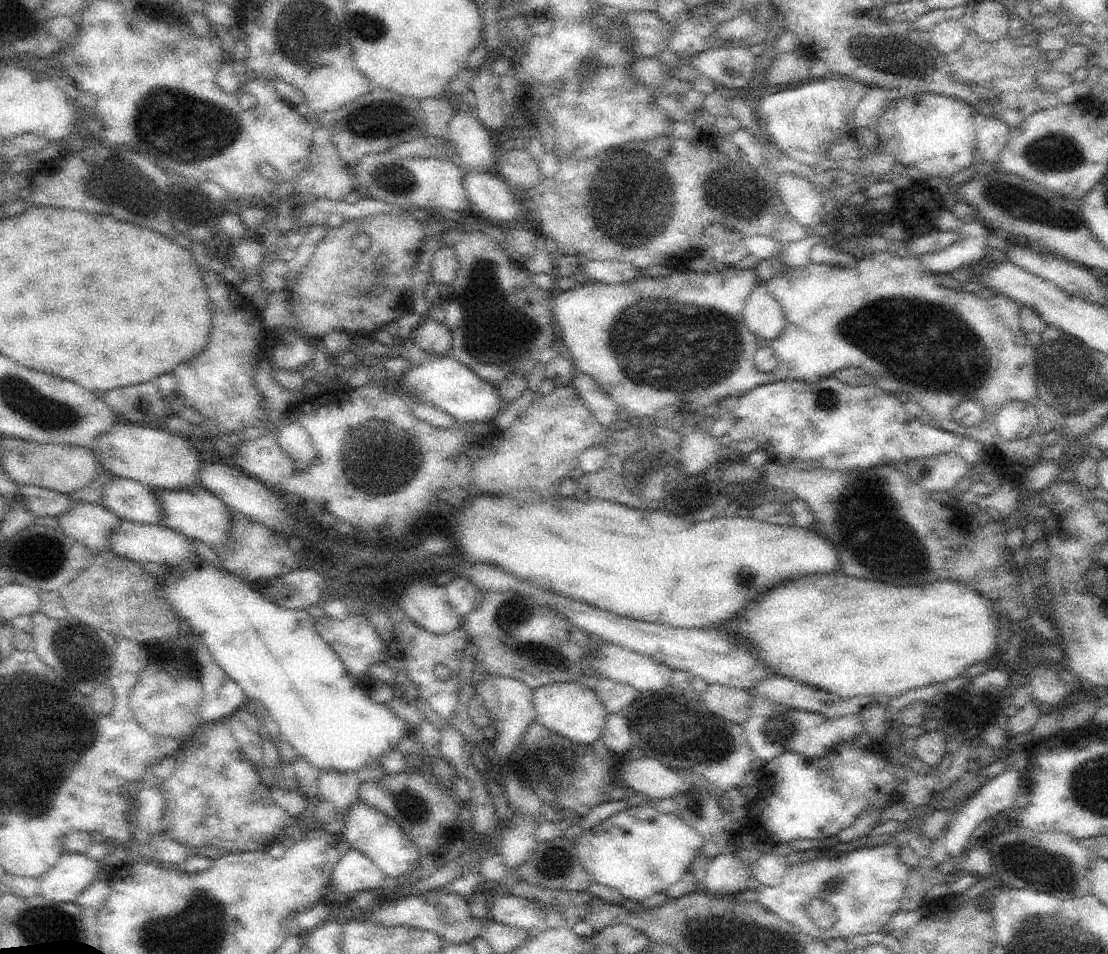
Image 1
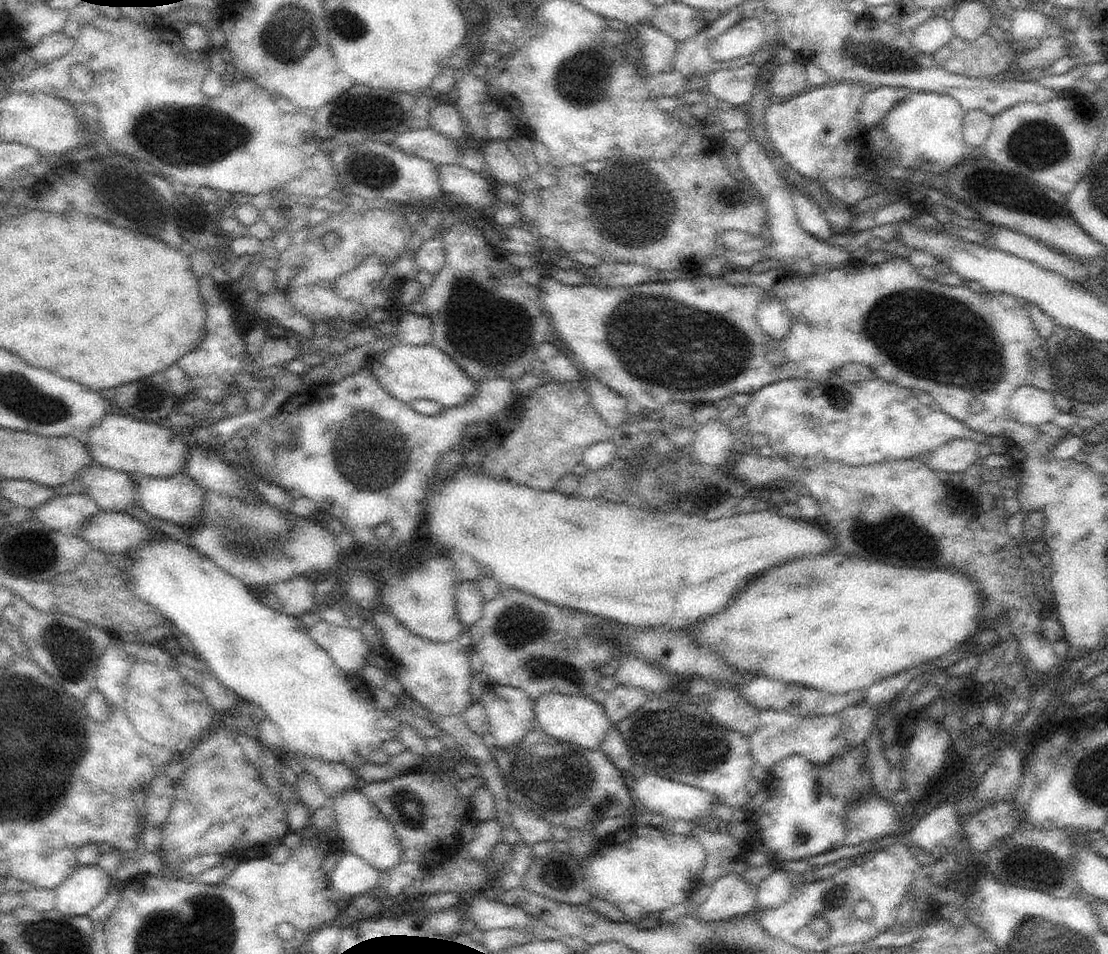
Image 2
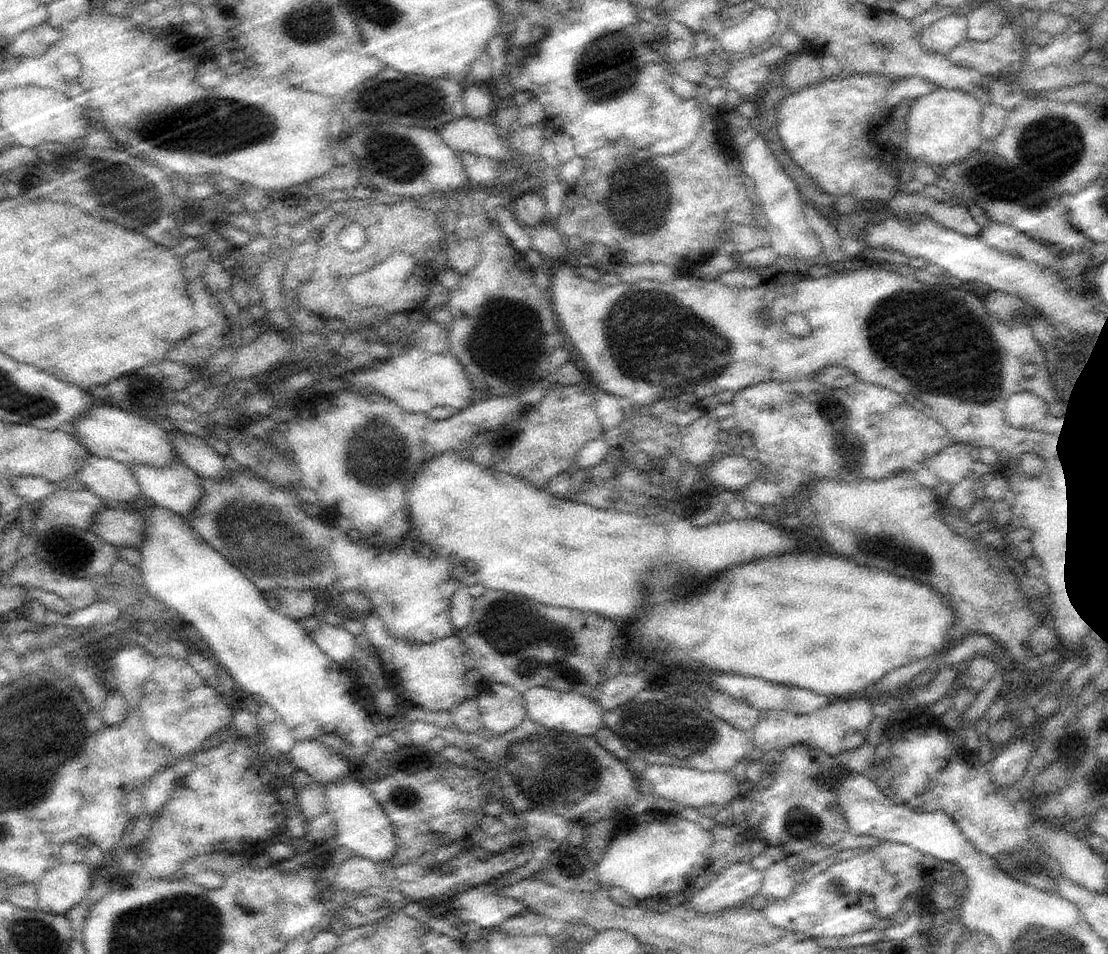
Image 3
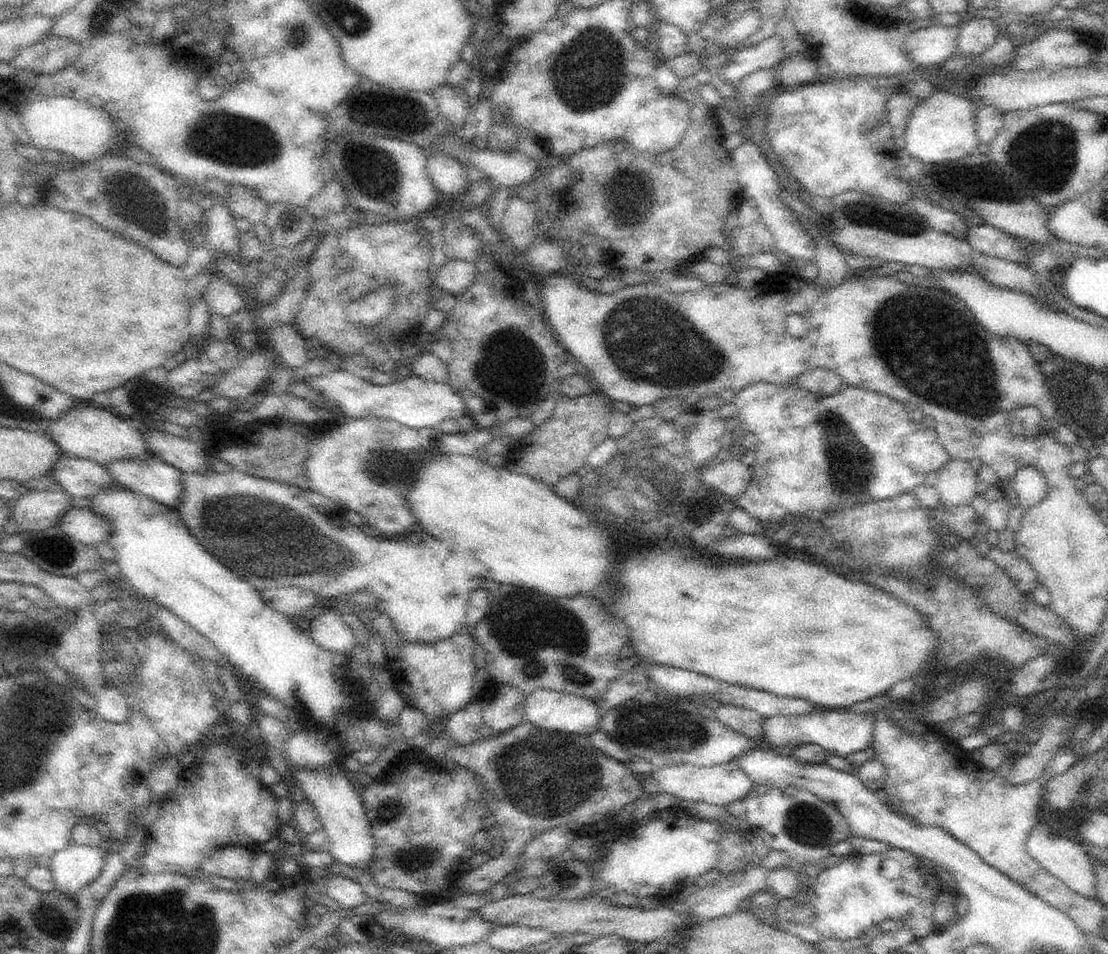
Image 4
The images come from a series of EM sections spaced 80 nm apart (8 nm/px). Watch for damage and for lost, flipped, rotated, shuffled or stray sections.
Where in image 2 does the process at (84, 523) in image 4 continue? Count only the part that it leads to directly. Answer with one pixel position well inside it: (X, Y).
(116, 532)

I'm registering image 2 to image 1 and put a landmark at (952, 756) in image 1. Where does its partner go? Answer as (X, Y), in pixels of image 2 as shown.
(951, 748)

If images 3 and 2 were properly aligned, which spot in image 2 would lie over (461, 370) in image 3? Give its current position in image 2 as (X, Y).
(446, 364)

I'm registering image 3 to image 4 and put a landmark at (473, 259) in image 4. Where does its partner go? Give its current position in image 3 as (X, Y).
(485, 239)

